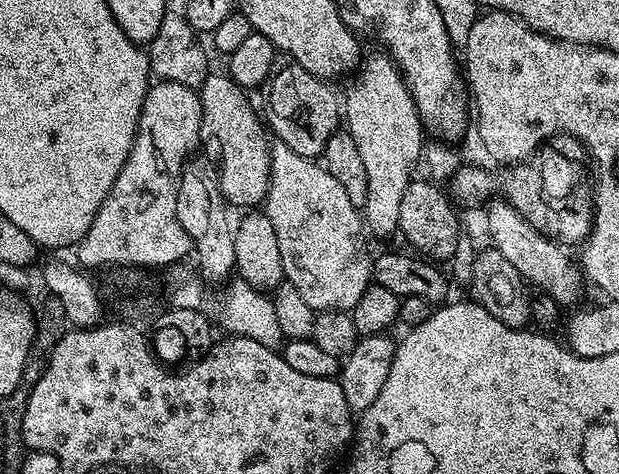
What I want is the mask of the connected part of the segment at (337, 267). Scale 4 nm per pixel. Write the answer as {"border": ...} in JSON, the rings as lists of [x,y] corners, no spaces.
{"border":[[[279,138],[270,142],[269,151],[270,179],[263,209],[276,232],[284,278],[293,283],[293,287],[304,297],[305,303],[316,309],[316,312],[354,309],[371,281],[371,261],[361,247],[363,225],[358,208],[350,203],[345,189],[333,175],[329,175],[326,166],[297,155]]]}

